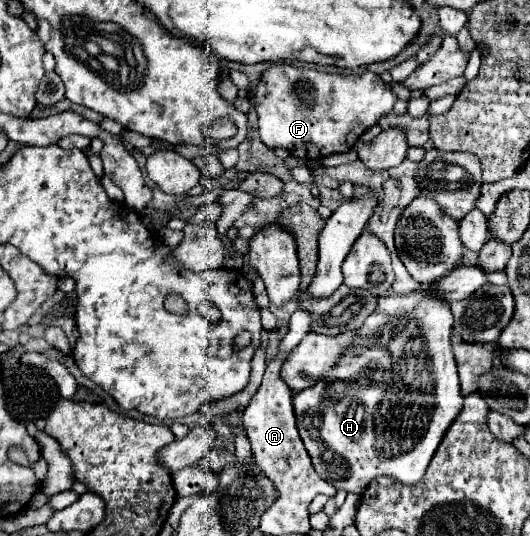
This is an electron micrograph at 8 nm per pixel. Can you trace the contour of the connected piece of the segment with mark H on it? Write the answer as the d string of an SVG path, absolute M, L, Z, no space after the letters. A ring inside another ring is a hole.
M420 292L414 294L390 294L390 296L382 296L378 298L378 308L368 316L368 320L364 322L364 326L358 332L358 338L354 342L354 346L350 350L346 350L344 358L338 362L336 370L332 370L324 380L318 380L312 388L306 388L302 392L296 392L292 396L292 404L294 404L294 412L296 412L296 424L298 424L298 432L300 438L312 458L312 464L316 466L316 472L330 482L336 490L346 490L346 492L356 492L362 494L364 488L368 488L368 484L376 478L376 476L392 476L402 484L418 484L446 432L446 428L452 424L452 420L458 416L460 408L462 408L462 392L460 392L460 382L458 382L458 372L456 372L456 362L454 362L454 354L452 354L452 344L450 344L450 334L452 334L452 312L450 306L440 302L440 300L432 300L422 296ZM392 342L402 342L402 354L394 352Z

